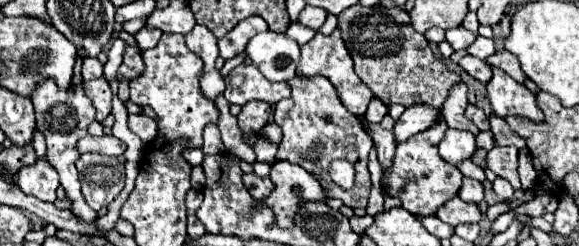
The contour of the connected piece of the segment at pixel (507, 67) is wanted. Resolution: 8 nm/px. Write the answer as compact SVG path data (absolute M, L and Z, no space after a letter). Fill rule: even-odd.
M508 51L488 57L488 63L490 63L492 67L500 67L502 71L506 71L506 73L508 73L512 79L516 79L518 83L524 83L524 81L526 81L526 75L524 75L524 71L520 69L518 59L516 59L512 53L508 53Z

